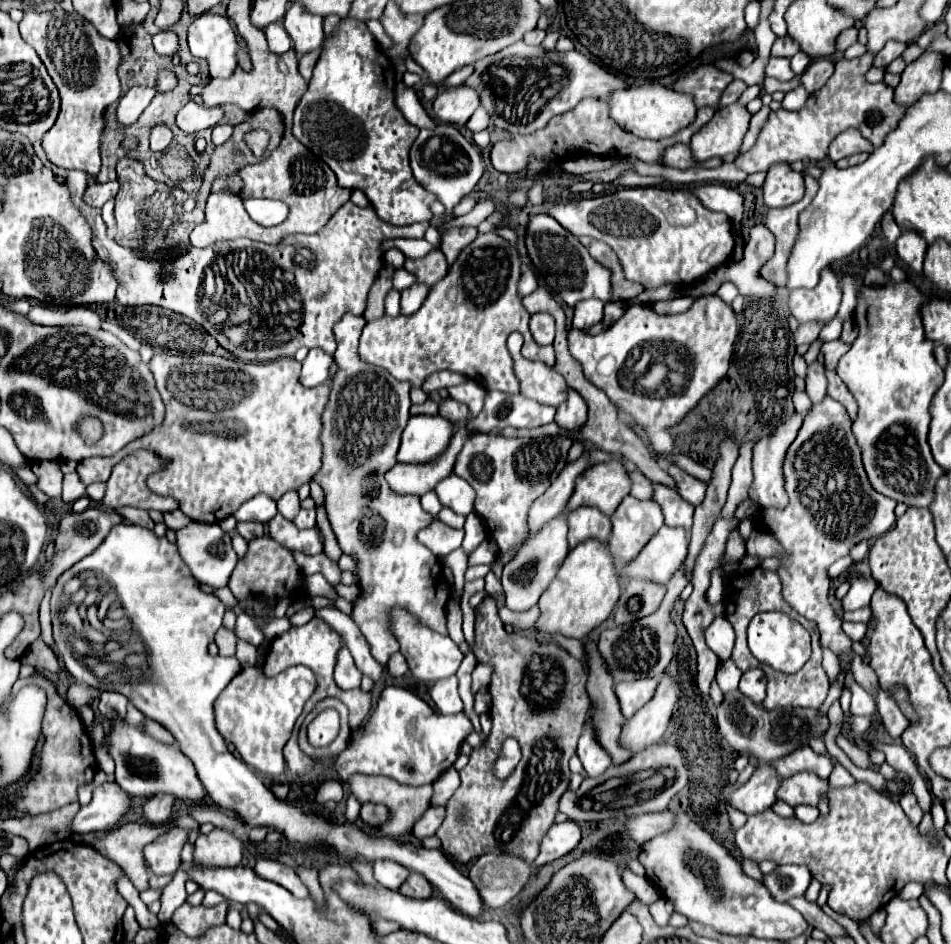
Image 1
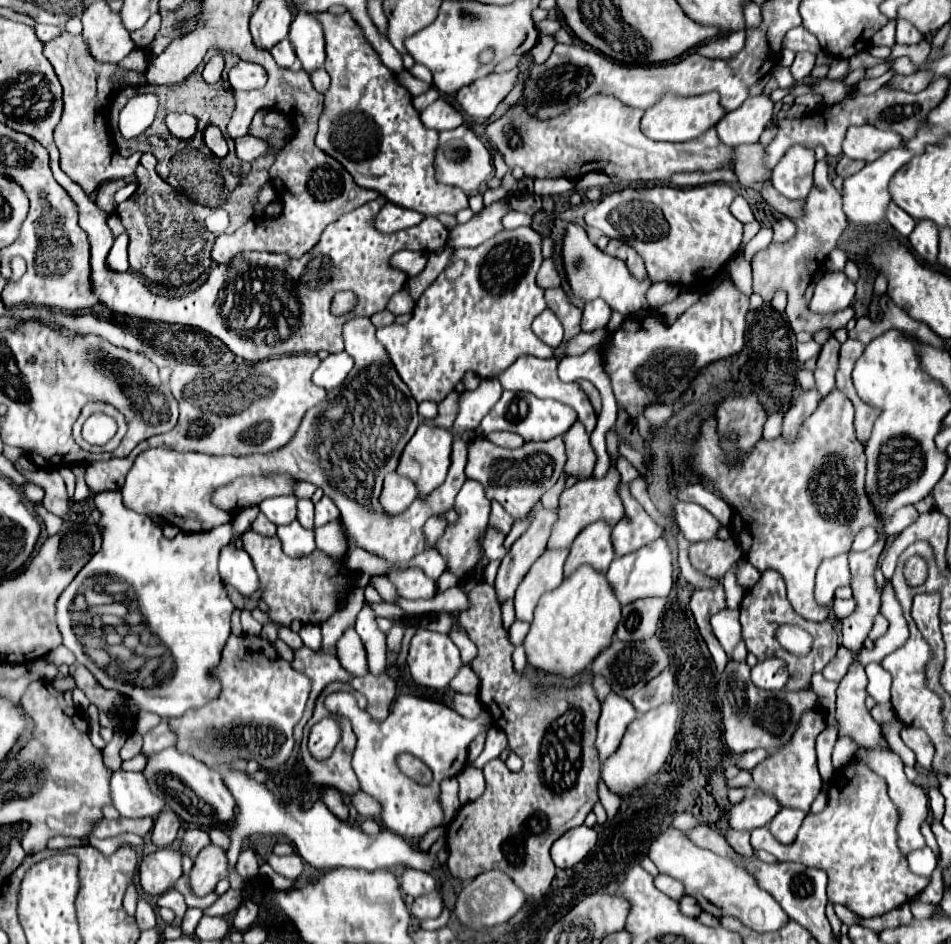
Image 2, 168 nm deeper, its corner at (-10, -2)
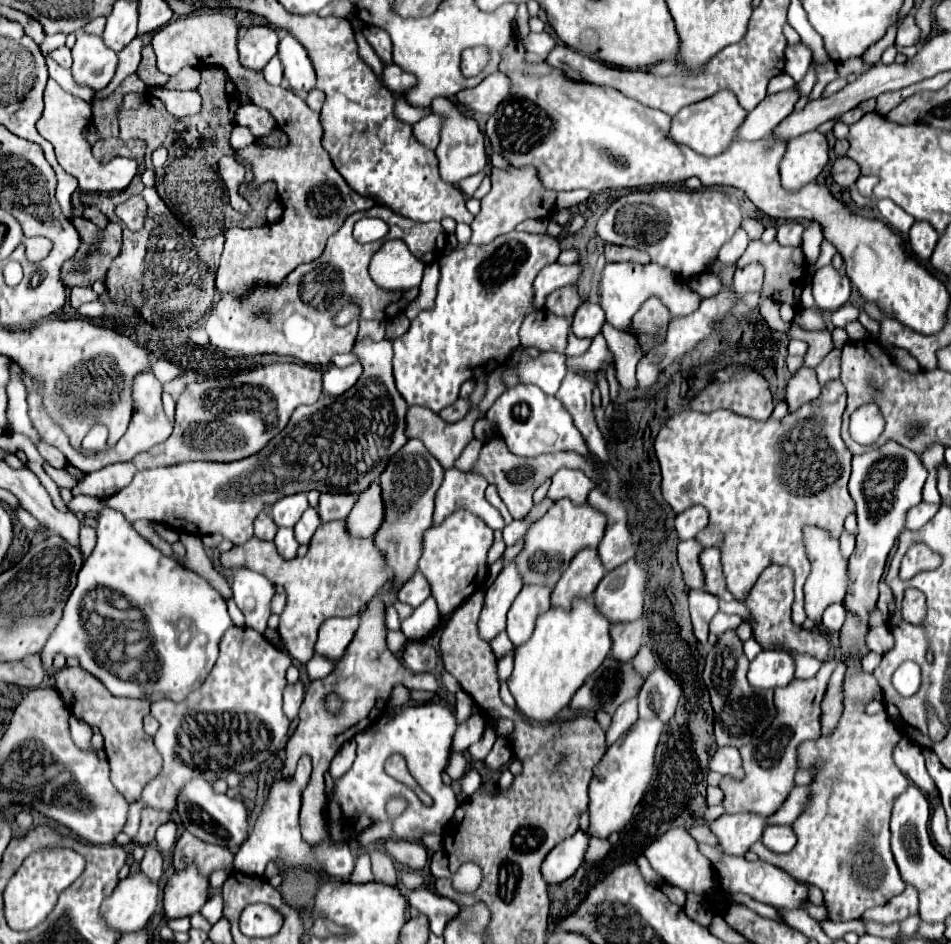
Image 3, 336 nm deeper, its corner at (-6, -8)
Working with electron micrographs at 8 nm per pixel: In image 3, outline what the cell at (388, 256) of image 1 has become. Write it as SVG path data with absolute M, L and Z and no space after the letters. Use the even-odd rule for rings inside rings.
M386 242L370 262L372 280L386 290L418 288L424 264L402 242Z

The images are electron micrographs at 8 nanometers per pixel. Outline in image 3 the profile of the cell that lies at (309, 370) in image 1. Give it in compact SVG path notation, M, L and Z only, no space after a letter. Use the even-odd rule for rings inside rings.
M328 364L324 366L324 372L322 372L322 390L326 396L338 396L346 392L346 388L350 388L360 374L362 374L360 364L350 364L344 368Z

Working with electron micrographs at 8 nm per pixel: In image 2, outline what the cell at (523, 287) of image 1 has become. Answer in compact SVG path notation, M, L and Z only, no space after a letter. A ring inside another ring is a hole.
M544 260L536 280L538 280L538 286L542 286L542 288L558 288L560 286L562 280L560 280L560 274L556 272L554 260Z

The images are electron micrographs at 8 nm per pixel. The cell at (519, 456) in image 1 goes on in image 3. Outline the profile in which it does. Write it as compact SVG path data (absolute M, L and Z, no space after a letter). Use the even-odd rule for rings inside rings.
M492 438L490 442L486 442L482 446L480 456L478 456L476 464L470 468L470 472L480 474L482 478L488 480L488 484L496 486L498 496L502 498L502 502L510 510L512 518L524 518L534 506L532 504L534 490L540 484L544 484L548 478L552 478L556 474L556 470L560 470L562 466L576 464L572 460L576 460L576 456L570 456L570 454L542 454L542 456L536 456L536 458L520 458L520 456L514 456L506 448L502 438Z

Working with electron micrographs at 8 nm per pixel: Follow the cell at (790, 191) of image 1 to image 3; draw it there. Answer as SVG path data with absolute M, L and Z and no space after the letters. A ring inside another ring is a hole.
M820 132L790 138L788 150L780 162L784 190L798 192L802 186L814 182L828 162L828 152L828 140Z

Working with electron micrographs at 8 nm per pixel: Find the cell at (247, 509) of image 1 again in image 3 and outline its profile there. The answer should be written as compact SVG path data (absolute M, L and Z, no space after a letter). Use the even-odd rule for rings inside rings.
M292 494L292 496L284 496L280 498L274 506L272 506L272 520L276 526L296 526L296 522L300 520L300 516L304 514L304 510L308 508L308 500L306 494Z

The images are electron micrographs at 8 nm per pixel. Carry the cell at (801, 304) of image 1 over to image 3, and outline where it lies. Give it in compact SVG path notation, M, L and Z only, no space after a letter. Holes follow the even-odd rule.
M832 266L820 268L812 280L812 294L820 310L838 310L850 298L850 280Z

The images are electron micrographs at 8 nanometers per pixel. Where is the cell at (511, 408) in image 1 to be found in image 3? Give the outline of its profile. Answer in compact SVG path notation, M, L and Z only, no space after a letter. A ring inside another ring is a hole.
M524 384L512 390L506 390L486 412L492 428L504 438L508 450L516 456L538 456L540 452L558 452L558 450L574 450L578 454L590 456L582 434L572 422L572 416L566 412L560 400L544 394L538 386Z

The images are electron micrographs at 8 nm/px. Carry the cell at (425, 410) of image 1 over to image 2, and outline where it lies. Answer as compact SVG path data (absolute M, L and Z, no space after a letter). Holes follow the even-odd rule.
M450 392L440 404L438 404L438 416L434 420L430 420L430 424L452 430L456 414L458 414L458 400L460 400L460 392Z

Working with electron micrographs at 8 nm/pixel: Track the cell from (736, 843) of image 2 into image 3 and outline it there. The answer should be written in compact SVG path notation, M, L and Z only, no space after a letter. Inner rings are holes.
M696 826L696 828L690 828L690 834L694 836L696 842L706 842L710 846L718 846L718 838L710 832L708 826Z

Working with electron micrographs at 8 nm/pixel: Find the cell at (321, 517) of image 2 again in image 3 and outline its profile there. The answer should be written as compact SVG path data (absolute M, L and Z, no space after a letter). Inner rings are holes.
M320 494L318 502L318 514L322 522L330 520L346 520L352 506L356 504L356 496L332 496L332 494Z

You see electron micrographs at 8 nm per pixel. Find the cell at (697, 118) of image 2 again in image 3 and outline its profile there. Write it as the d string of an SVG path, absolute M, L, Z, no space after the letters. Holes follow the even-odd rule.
M718 92L706 100L700 100L696 104L682 108L672 118L672 126L670 126L668 136L676 144L684 144L698 154L716 156L718 152L724 152L730 146L730 142L734 140L734 128L738 128L738 124L744 118L746 118L746 110L738 104L736 96L732 92Z

